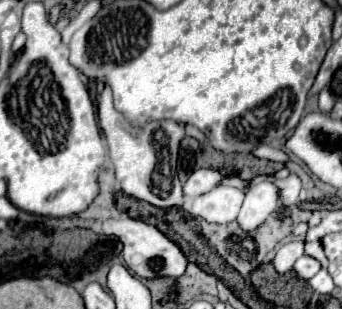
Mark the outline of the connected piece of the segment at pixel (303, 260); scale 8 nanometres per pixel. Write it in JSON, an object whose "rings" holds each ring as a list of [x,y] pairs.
{"rings":[[[300,256],[296,262],[294,262],[294,268],[292,268],[300,278],[304,280],[310,280],[318,270],[320,270],[320,264],[310,258],[310,256]]]}

